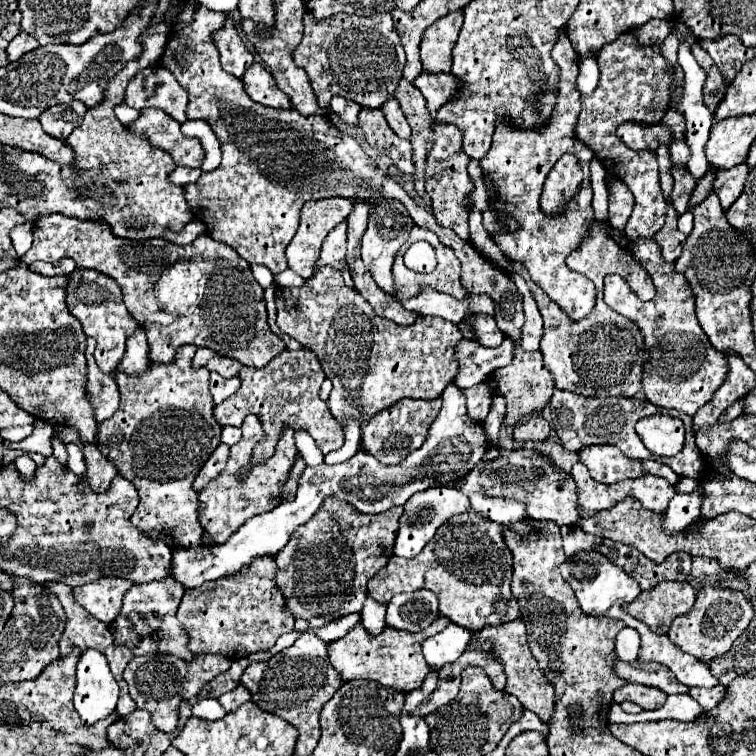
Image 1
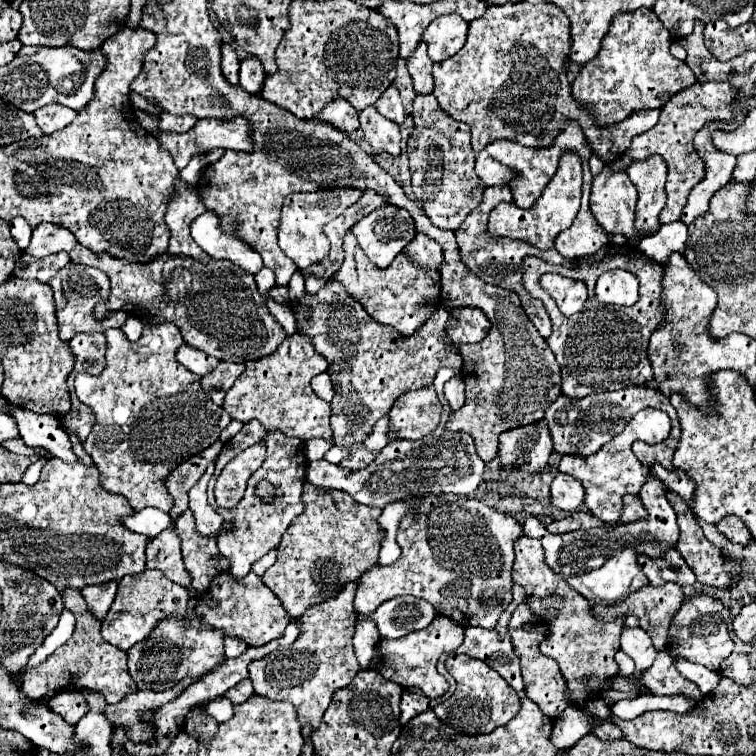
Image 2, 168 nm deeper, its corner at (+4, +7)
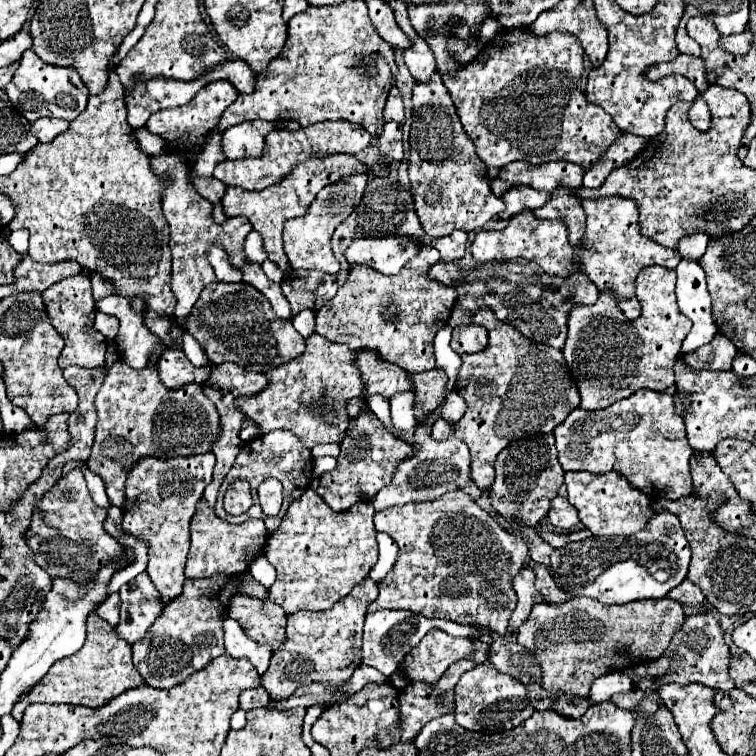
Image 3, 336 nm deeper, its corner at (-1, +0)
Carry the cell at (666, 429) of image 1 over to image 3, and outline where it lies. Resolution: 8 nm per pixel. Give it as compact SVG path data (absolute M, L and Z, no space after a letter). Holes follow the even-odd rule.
M566 472L564 484L568 488L570 502L578 508L580 520L594 536L630 536L644 528L646 520L652 514L652 500L642 492L630 486L630 480L620 472Z

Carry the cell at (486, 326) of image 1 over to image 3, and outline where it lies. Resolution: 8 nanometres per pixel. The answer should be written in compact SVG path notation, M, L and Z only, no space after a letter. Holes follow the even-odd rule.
M462 324L452 332L452 348L460 354L482 352L488 346L488 332L478 324Z

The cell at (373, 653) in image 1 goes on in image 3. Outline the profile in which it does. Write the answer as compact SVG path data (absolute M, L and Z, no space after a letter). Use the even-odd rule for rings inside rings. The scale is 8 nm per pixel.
M432 630L420 640L420 644L416 648L412 648L404 656L404 660L398 666L398 672L402 672L410 680L410 684L424 682L424 684L434 686L438 682L438 678L448 670L448 666L456 660L462 660L462 658L482 662L482 658L486 658L486 644L484 642L472 642L468 638L454 638L454 636L448 636L440 630Z

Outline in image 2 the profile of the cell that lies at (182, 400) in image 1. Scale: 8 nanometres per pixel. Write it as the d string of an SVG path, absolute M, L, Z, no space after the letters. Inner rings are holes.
M175 323L145 325L139 341L131 343L119 329L105 331L107 337L107 365L101 375L77 375L75 393L81 403L89 405L95 413L95 425L87 437L85 451L91 455L95 467L101 475L101 485L111 489L111 493L125 495L133 511L145 507L157 507L161 511L171 511L173 499L165 489L163 479L191 455L207 449L219 439L219 433L229 425L231 417L223 407L217 407L211 397L201 387L201 377L187 371L175 361L177 349L183 345L181 331Z

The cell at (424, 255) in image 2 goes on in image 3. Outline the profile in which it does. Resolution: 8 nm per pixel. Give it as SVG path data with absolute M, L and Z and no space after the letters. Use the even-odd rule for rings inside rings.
M454 230L448 236L442 238L434 238L432 246L440 252L440 262L452 262L464 256L464 248L466 248L466 232L464 230Z

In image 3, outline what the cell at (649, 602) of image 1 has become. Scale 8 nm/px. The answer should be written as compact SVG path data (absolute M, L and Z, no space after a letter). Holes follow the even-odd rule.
M572 596L564 604L546 604L546 602L536 604L518 630L518 642L526 646L526 650L530 650L540 660L542 690L548 692L548 698L552 702L558 700L558 694L574 694L582 700L588 700L588 688L598 676L612 670L638 666L644 660L660 658L666 652L674 632L680 628L682 622L684 622L684 608L680 602L672 598L636 600L622 606L606 606L586 596Z

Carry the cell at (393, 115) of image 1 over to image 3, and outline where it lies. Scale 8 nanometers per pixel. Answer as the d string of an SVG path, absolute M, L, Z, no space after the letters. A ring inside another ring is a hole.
M396 86L390 90L390 96L388 96L388 102L386 102L386 108L384 108L384 120L394 120L394 122L400 122L400 124L404 124L404 120L406 120L402 96L400 96Z

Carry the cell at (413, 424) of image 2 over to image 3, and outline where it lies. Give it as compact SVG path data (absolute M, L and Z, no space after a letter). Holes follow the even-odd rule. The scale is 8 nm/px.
M432 368L420 374L412 374L414 390L416 390L416 402L414 402L414 416L418 422L422 422L428 412L432 412L442 400L442 390L446 384L446 374L442 370Z

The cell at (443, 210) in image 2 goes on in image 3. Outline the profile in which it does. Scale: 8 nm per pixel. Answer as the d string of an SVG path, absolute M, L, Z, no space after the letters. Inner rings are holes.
M440 76L414 86L414 116L410 132L410 182L414 208L424 232L430 238L442 238L452 230L472 232L484 226L494 214L504 210L504 202L494 196L486 166L482 166L474 142L462 130L454 102Z

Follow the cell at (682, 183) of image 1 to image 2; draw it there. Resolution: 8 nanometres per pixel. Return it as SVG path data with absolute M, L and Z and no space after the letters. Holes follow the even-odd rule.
M725 81L695 83L695 85L687 87L685 91L679 91L661 107L659 123L653 129L649 129L645 135L633 137L629 151L623 157L619 157L617 161L613 161L611 169L625 171L631 161L645 161L651 155L661 155L665 159L665 163L669 167L669 177L667 177L667 205L663 207L663 211L659 215L661 225L673 223L681 217L681 209L687 203L689 191L701 179L705 179L705 163L693 145L695 133L713 121L733 121L735 111L731 109L731 103L735 99L737 99L737 87L733 87Z

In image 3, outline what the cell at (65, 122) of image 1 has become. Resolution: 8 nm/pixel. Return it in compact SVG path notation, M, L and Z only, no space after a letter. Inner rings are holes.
M38 118L32 124L32 134L40 140L40 142L52 142L58 134L68 130L68 122L60 120L60 118Z

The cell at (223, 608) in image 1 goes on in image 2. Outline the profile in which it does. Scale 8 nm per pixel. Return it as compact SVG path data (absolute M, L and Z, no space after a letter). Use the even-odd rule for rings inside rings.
M253 571L239 581L235 581L233 577L229 579L229 575L221 573L213 579L213 583L209 587L209 593L219 605L217 607L207 607L205 603L199 601L197 613L205 619L205 623L213 625L215 629L219 629L223 633L237 635L237 637L245 639L251 647L261 647L261 645L265 645L273 639L279 639L283 635L285 627L291 623L291 617L283 609L277 595L273 595L273 591Z

